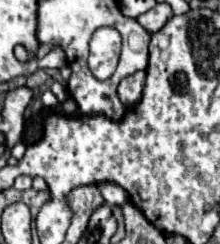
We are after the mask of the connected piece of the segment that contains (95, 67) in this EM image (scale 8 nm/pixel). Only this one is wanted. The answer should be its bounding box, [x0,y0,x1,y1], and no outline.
[88,27,120,79]

